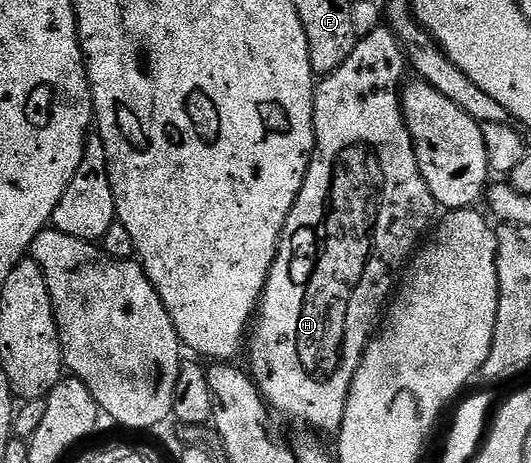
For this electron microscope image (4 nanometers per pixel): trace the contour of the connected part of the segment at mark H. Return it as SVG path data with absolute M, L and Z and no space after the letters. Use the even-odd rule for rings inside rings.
M379 27L367 37L359 37L352 55L348 55L348 59L344 59L344 63L340 63L336 71L332 71L327 77L317 82L314 90L314 153L310 156L310 166L304 179L304 187L300 187L300 195L284 223L276 259L270 268L266 286L262 292L262 300L258 302L258 311L248 333L248 353L250 349L248 372L262 392L267 406L275 414L276 412L283 413L284 416L307 425L310 431L317 431L319 434L334 435L342 428L344 407L348 403L348 391L360 367L360 359L366 350L366 343L375 332L376 322L384 306L395 292L400 274L407 268L420 242L431 232L436 221L436 216L434 217L436 202L432 191L428 191L428 183L424 183L424 175L420 175L420 163L416 159L414 140L406 129L406 120L402 114L402 91L404 82L407 80L406 69L408 73L408 58L398 37L389 27Z

